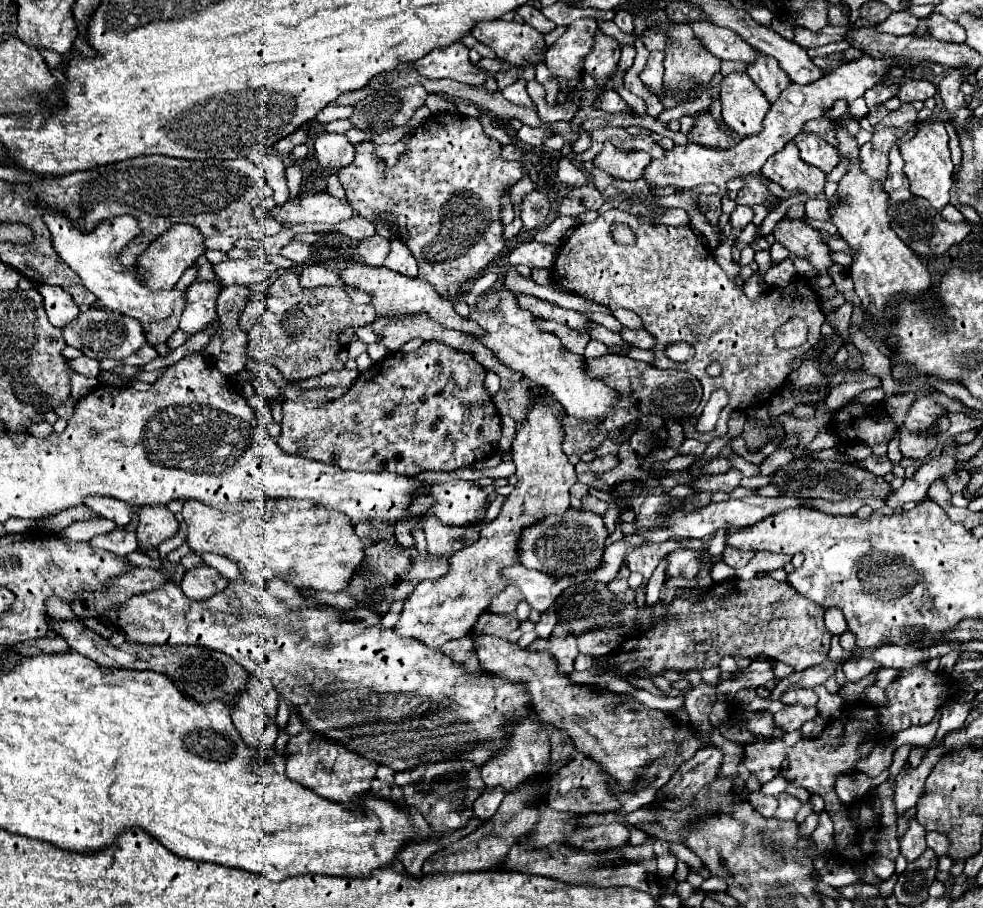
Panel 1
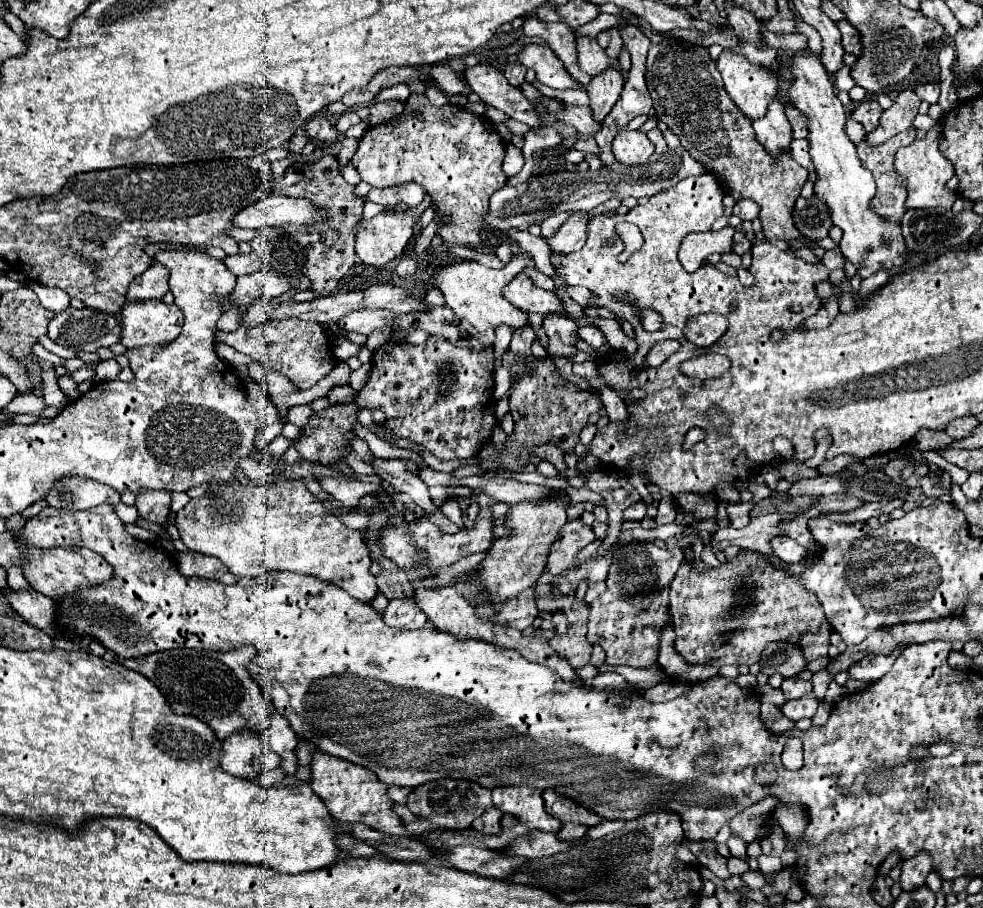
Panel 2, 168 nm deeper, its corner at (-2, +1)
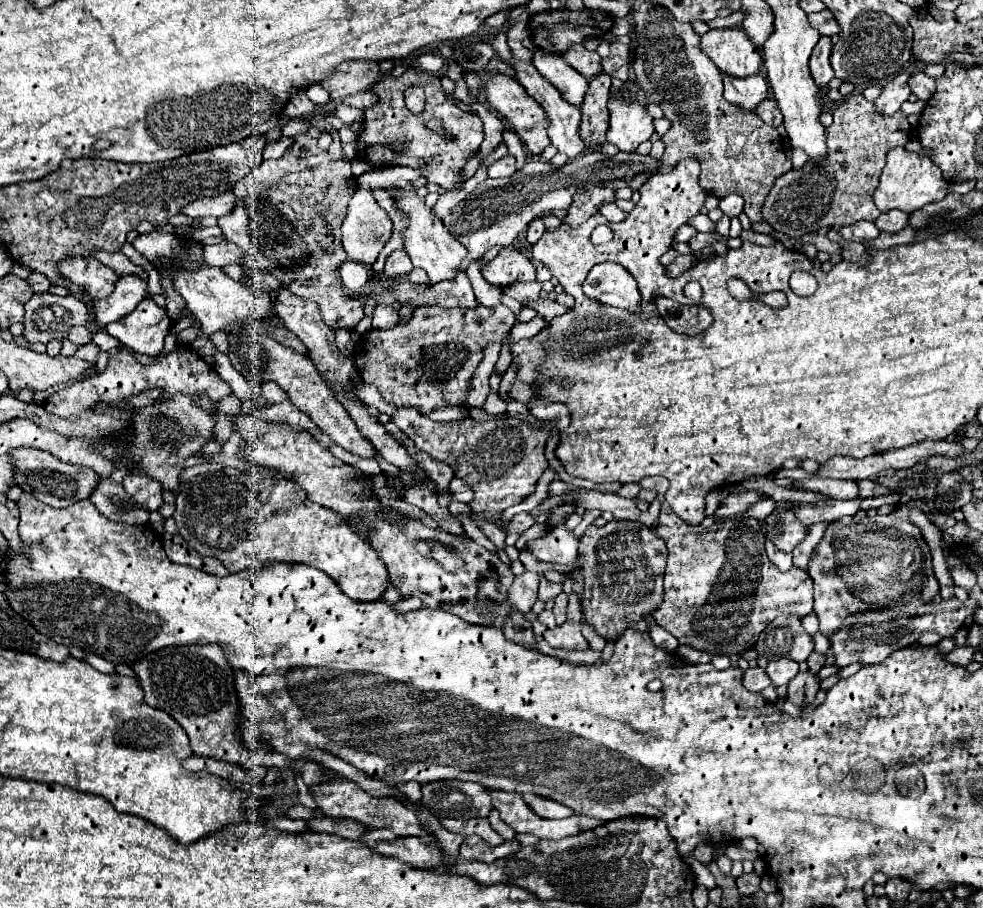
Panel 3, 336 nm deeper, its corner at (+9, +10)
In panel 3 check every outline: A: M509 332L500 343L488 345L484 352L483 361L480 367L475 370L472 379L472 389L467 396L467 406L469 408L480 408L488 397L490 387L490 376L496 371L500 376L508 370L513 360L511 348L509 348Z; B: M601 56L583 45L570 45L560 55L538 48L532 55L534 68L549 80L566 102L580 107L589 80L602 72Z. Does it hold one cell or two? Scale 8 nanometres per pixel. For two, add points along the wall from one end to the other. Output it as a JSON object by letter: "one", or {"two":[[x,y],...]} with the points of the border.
{"A":{"two":[[500,342],[501,347],[493,367],[495,370]]},"B":{"two":[[559,56],[574,69],[588,80]]}}

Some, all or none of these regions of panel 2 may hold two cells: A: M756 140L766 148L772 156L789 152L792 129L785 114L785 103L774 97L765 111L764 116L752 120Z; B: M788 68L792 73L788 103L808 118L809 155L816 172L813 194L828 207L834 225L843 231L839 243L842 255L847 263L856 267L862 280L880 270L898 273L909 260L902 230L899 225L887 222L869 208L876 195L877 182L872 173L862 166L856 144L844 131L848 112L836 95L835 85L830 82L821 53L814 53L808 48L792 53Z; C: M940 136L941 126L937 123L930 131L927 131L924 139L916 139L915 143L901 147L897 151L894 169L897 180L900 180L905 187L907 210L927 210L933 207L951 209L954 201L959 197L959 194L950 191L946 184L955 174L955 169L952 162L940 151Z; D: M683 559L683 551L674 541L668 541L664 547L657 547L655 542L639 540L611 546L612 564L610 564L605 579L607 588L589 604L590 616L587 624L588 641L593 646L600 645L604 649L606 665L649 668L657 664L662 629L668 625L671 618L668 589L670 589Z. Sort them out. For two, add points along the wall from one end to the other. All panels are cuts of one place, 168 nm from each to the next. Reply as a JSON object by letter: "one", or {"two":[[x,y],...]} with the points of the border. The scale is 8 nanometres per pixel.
{"A":"one","B":"one","C":"one","D":"one"}

